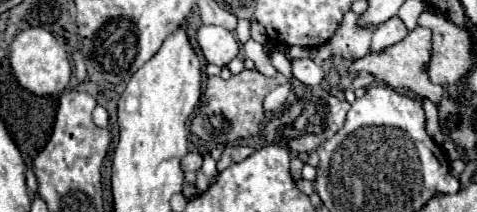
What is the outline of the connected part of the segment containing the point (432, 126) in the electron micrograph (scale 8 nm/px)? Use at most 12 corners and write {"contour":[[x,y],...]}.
{"contour":[[433,103],[423,105],[427,115],[427,133],[435,143],[443,143],[445,137],[439,127],[437,111]]}

